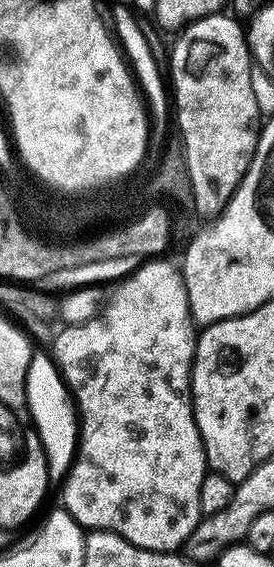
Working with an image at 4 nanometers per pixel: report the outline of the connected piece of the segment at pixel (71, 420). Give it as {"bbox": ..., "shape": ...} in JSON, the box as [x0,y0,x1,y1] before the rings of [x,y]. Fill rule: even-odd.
{"bbox":[26,352,80,483],"shape":[[[36,352],[31,355],[29,372],[26,377],[26,403],[29,405],[30,416],[46,454],[46,467],[50,482],[61,483],[69,473],[74,455],[77,454],[80,424],[69,387],[63,381],[49,353],[38,354]]]}

